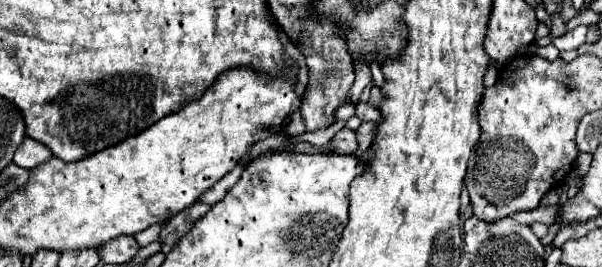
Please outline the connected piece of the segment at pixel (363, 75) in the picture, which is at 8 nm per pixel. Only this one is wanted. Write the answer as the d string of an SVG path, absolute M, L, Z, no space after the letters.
M354 66L354 70L356 70L356 82L354 82L352 90L350 90L350 96L352 96L352 104L356 104L356 100L358 100L360 92L362 92L362 90L364 90L368 84L372 84L370 66Z

